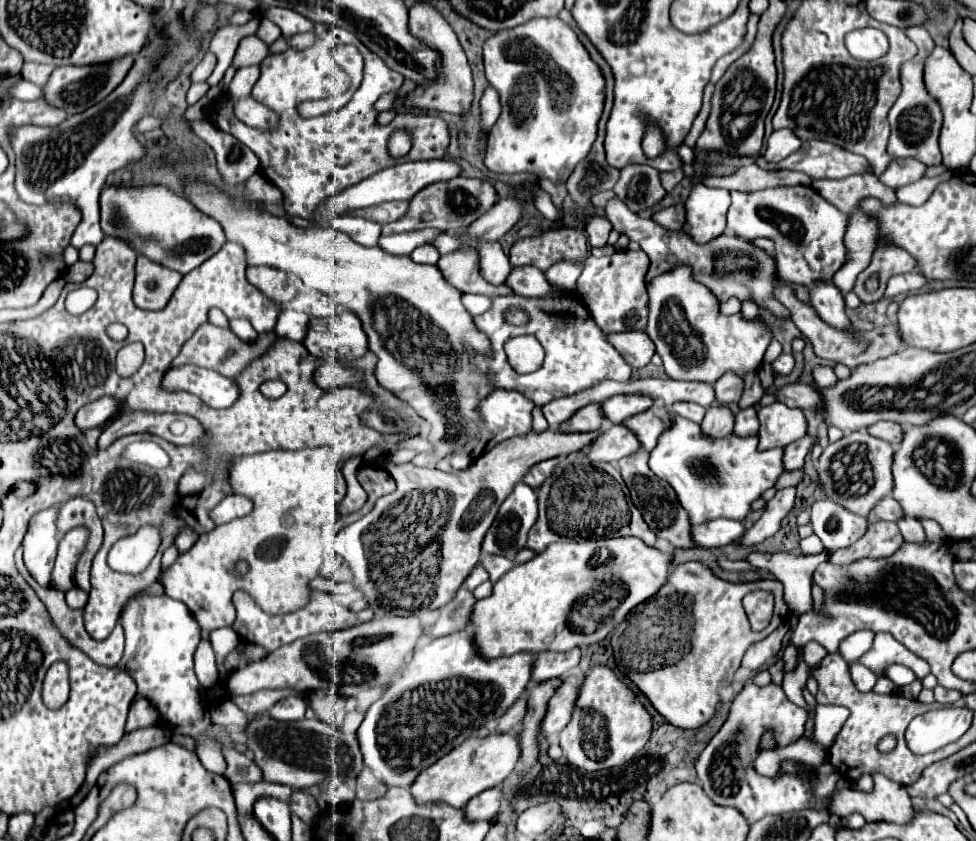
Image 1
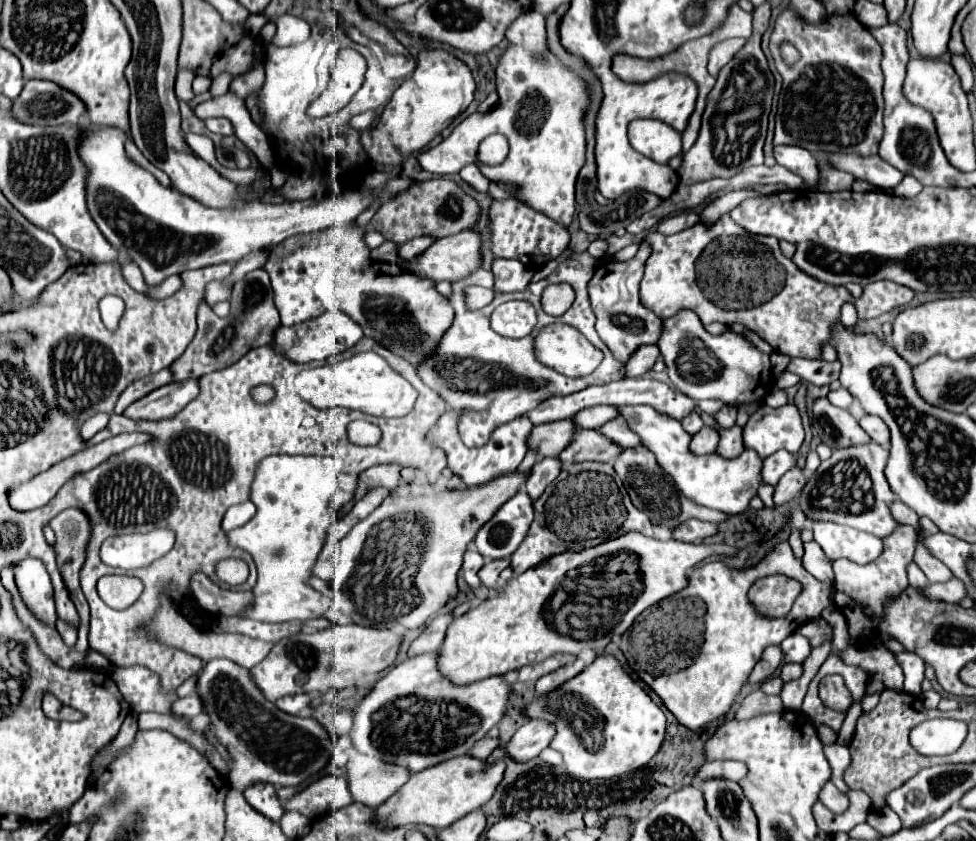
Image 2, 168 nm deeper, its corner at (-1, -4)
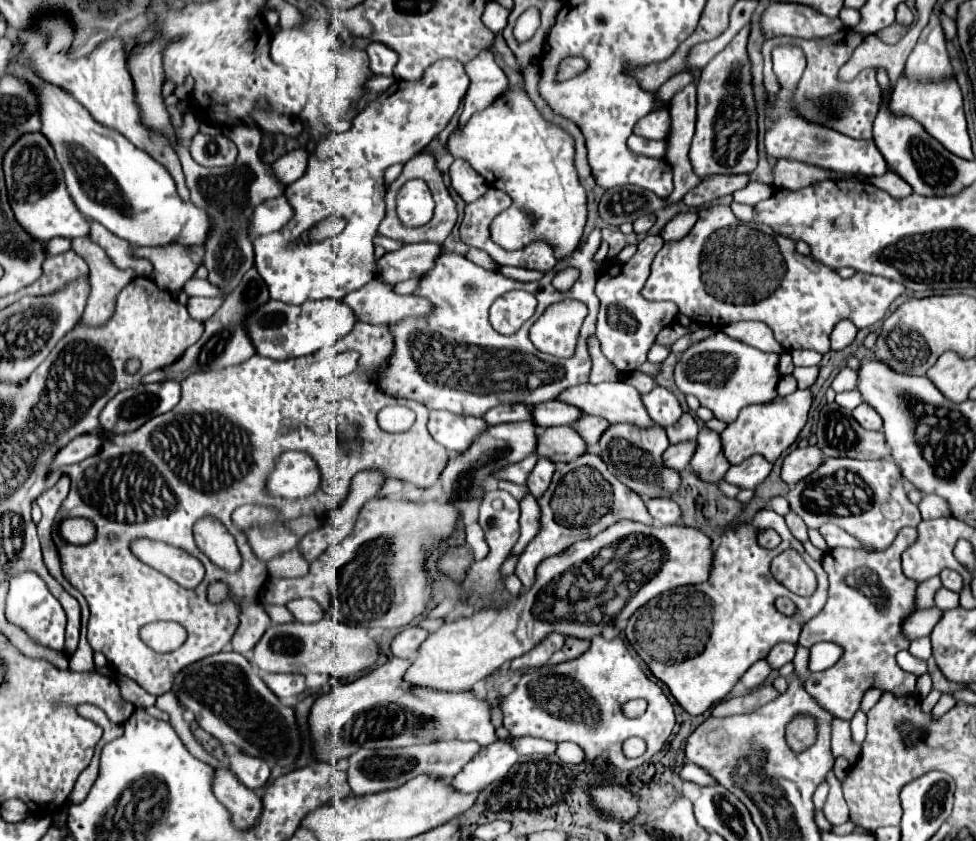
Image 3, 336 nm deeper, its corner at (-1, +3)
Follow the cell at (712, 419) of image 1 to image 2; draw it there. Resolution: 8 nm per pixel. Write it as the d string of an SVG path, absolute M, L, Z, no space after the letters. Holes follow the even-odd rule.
M703 427L697 435L691 437L691 453L693 455L707 455L713 453L719 441L719 433L713 427Z

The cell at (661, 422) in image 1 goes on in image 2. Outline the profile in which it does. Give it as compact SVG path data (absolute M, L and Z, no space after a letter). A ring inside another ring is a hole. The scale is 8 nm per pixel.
M615 417L615 419L607 421L603 427L599 427L599 433L603 437L611 439L613 443L619 443L619 447L623 447L623 449L625 447L635 447L635 445L641 443L639 437L633 431L629 431L627 421L623 421L621 417Z

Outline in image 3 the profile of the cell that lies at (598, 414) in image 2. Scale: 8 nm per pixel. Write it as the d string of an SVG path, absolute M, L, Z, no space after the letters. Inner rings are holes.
M551 400L551 402L543 402L539 404L539 408L535 408L535 424L543 424L543 428L549 426L575 426L577 420L581 418L581 410L575 408L573 404L561 402L561 400Z

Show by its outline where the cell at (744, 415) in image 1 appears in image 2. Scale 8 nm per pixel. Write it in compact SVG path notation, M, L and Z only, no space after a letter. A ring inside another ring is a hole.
M729 427L729 429L719 429L719 447L715 449L717 455L723 457L737 457L743 451L741 443L741 427Z

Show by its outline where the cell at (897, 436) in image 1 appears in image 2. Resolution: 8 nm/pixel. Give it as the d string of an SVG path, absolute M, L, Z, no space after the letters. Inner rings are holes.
M863 415L859 419L859 425L863 427L863 431L875 443L879 443L881 447L889 447L889 431L887 431L887 425L879 417L875 417L875 415Z

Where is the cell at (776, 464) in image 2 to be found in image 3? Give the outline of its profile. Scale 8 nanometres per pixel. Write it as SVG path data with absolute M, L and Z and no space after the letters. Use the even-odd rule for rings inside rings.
M761 454L757 456L751 456L747 458L743 464L737 464L737 466L731 466L725 474L725 480L729 484L737 484L741 488L757 488L771 472L773 464L767 462Z

